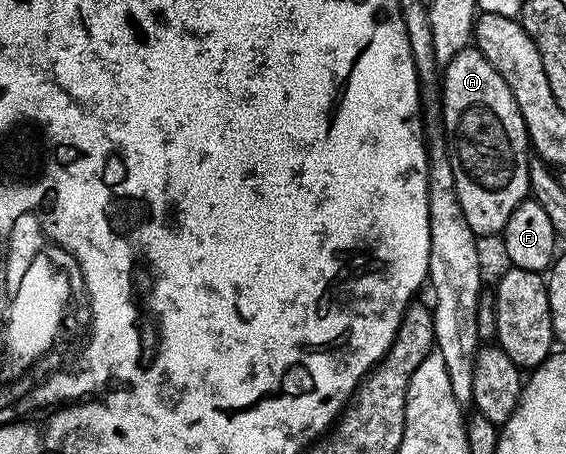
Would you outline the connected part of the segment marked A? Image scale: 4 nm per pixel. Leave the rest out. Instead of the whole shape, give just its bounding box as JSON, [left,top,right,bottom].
[442,46,530,238]

